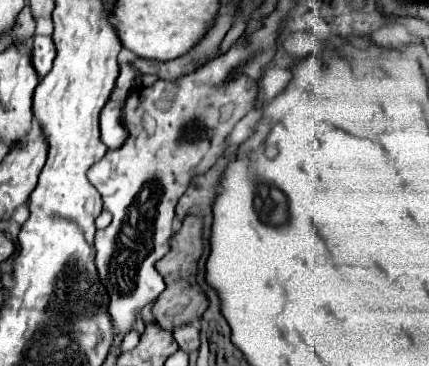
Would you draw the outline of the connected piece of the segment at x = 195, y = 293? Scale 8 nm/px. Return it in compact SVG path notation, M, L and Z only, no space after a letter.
M187 215L183 221L183 227L171 237L171 249L169 253L159 259L155 263L157 271L163 275L165 279L165 291L157 297L157 301L153 303L153 317L155 323L165 329L165 331L173 331L175 327L187 325L195 319L199 319L205 313L207 307L207 297L201 293L195 275L197 275L197 261L201 257L203 251L203 243L201 243L201 219L195 215Z

